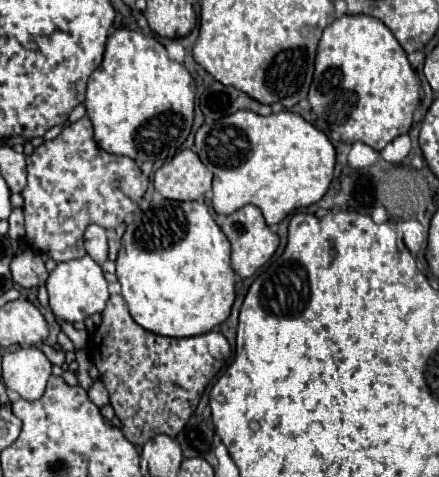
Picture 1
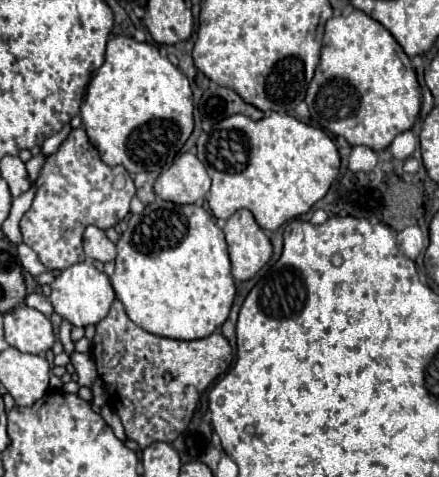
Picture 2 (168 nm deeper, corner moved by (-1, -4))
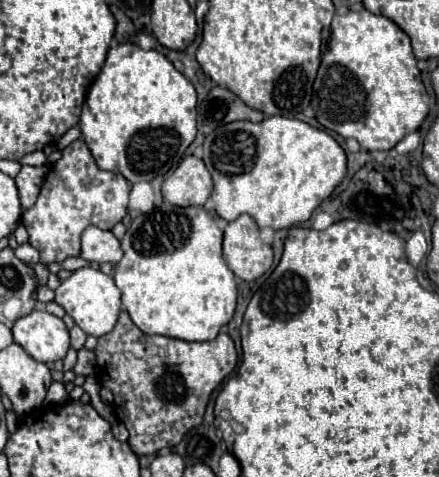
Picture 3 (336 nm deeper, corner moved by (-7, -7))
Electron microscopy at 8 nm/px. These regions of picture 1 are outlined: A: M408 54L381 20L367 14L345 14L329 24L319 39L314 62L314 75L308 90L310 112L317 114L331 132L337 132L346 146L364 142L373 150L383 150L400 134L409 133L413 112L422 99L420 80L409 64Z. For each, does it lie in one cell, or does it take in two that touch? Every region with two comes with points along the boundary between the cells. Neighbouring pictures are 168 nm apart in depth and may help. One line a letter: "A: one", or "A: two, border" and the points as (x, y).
A: one

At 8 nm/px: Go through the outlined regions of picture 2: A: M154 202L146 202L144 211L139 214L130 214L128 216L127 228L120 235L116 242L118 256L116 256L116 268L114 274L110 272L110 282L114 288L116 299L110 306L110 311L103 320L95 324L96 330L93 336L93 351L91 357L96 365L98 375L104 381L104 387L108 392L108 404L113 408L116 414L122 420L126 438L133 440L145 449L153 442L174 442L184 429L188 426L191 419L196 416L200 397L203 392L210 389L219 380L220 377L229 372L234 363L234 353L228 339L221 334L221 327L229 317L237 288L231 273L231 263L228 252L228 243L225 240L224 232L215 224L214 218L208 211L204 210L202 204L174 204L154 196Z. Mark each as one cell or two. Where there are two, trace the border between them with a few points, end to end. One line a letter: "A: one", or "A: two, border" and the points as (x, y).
A: two, border (116, 299), (137, 325), (156, 335), (188, 340), (205, 337), (214, 330), (219, 330)

